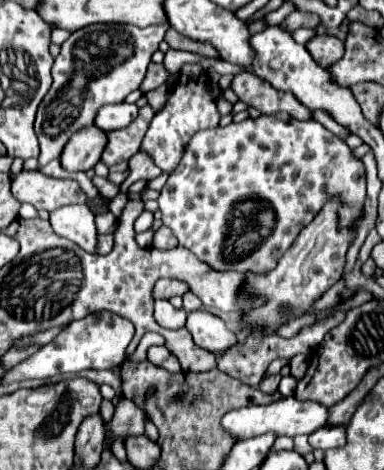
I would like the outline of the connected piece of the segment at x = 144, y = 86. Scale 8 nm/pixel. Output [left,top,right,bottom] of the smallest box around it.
[141,63,179,93]

